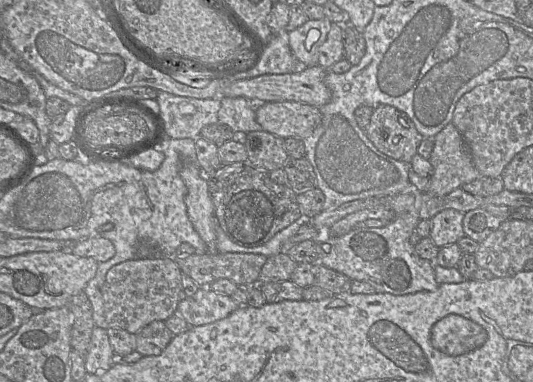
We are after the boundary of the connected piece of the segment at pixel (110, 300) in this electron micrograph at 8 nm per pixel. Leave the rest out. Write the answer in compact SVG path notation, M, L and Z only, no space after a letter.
M173 258L132 259L111 267L102 286L104 317L109 327L136 334L153 321L167 320L185 298L182 273Z

